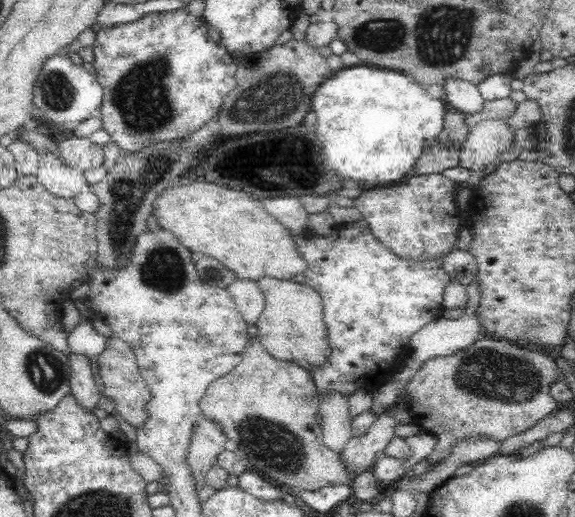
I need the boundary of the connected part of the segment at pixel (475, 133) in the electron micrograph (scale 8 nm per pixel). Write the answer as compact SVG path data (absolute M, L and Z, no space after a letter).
M486 120L475 123L470 127L465 143L460 147L459 166L468 169L470 172L469 180L465 185L480 185L482 179L486 177L485 166L498 164L498 155L504 152L504 149L513 146L514 130L510 128L508 120Z

